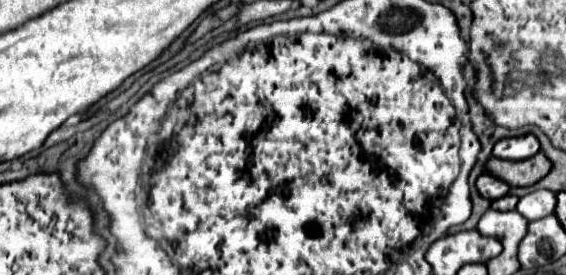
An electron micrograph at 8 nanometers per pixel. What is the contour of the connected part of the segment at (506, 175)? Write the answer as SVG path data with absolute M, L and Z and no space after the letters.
M541 153L525 161L503 161L503 159L491 157L485 165L485 171L505 181L511 187L527 187L537 183L549 173L549 161Z

